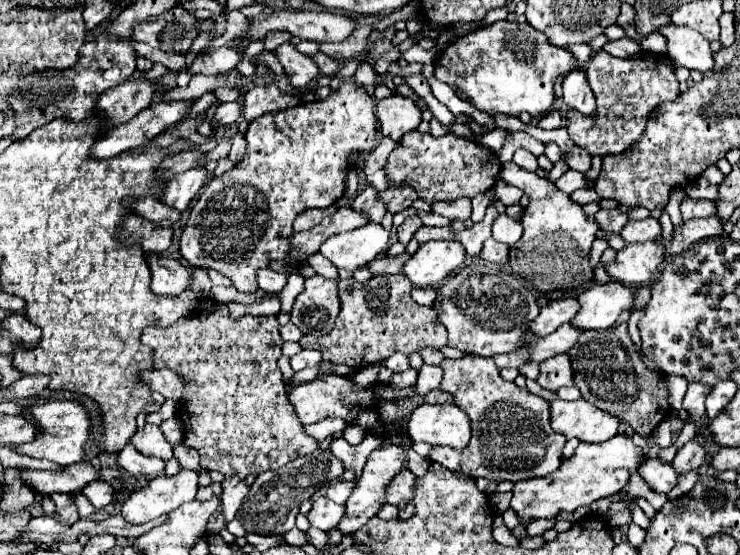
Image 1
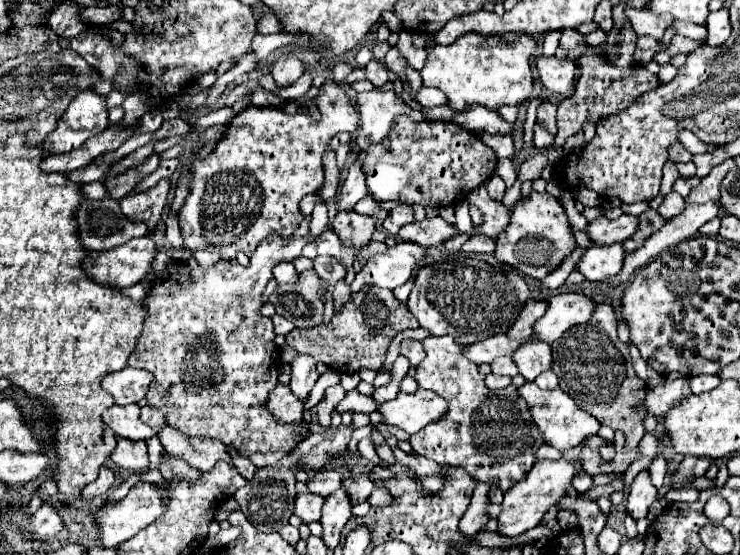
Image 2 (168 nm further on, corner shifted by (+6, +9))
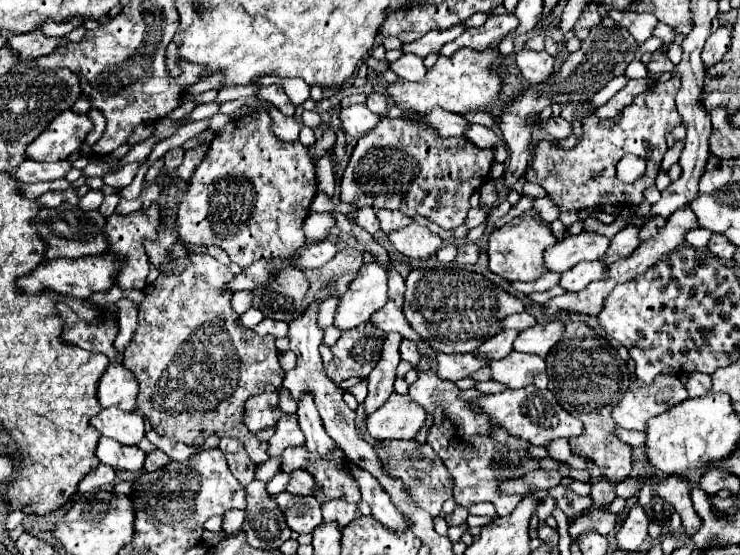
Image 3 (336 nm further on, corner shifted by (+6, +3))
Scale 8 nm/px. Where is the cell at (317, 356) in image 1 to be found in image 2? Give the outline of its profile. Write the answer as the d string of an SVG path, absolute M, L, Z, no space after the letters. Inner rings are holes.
M299 355L296 360L292 360L292 380L290 380L290 388L292 392L306 400L314 382L318 380L318 372L316 372L316 361L310 355Z

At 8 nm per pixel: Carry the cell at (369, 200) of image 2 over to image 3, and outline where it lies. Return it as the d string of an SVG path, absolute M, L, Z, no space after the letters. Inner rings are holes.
M364 208L364 210L358 210L356 212L356 222L370 234L378 232L380 226L378 226L378 218L376 218L376 212L374 208Z

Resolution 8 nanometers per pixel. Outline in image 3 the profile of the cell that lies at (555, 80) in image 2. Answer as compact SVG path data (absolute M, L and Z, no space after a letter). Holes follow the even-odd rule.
M520 50L514 58L516 68L520 74L530 82L538 84L548 80L548 76L554 72L554 58L548 52L534 52L534 50Z

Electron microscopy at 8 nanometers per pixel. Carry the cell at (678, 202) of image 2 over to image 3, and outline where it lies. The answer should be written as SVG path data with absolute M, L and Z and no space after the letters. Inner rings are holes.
M652 218L652 220L648 220L648 222L640 228L640 234L638 234L638 236L640 236L640 242L642 242L642 240L652 238L652 236L656 234L656 230L658 230L658 228L662 228L664 224L666 224L666 220L664 220L664 218Z

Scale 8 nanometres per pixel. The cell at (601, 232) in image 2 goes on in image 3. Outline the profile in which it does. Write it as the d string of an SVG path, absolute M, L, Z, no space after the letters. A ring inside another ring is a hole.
M582 232L578 236L568 236L556 242L548 252L544 252L544 266L548 272L566 272L582 260L598 260L604 256L610 240L594 232Z

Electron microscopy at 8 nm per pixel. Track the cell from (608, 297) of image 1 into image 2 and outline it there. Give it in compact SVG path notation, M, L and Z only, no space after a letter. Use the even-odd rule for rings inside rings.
M566 292L552 296L546 314L534 324L534 334L552 344L568 328L576 324L586 324L594 314L596 302L582 292Z

